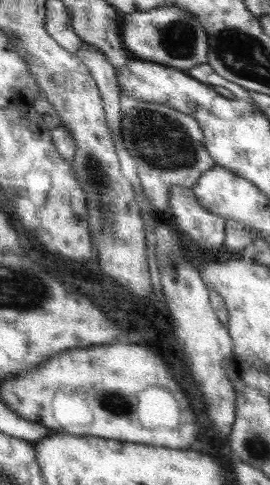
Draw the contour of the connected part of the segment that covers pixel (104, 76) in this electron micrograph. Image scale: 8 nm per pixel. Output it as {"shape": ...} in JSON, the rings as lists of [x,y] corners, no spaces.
{"shape":[[[82,42],[81,48],[76,54],[81,59],[81,62],[85,64],[89,74],[91,74],[98,86],[112,142],[121,142],[119,126],[121,126],[123,112],[119,105],[119,85],[117,85],[113,64],[95,46],[85,44],[85,42]]]}

